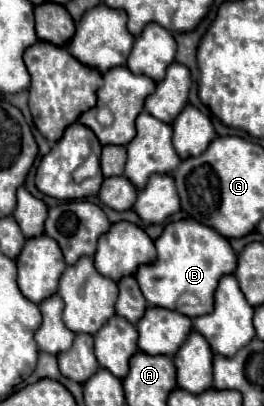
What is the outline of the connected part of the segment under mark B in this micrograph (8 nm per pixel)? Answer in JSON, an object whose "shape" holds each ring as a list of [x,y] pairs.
{"shape":[[[181,219],[165,227],[163,235],[155,241],[155,247],[157,261],[151,265],[141,265],[135,273],[147,303],[151,307],[165,307],[183,313],[191,319],[203,313],[211,313],[217,281],[223,275],[233,273],[237,265],[237,255],[231,249],[229,241],[219,237],[215,229],[207,229],[207,225],[199,225],[191,219]]]}

